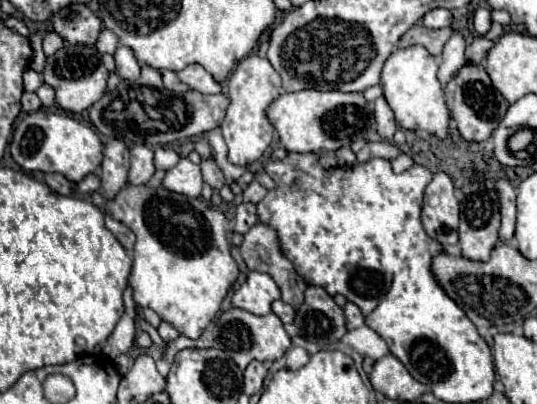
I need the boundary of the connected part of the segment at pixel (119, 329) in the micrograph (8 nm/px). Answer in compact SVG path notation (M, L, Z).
M130 287L124 293L124 305L126 305L126 311L124 311L120 323L116 325L114 333L108 337L108 341L102 347L102 353L108 359L116 359L118 355L128 353L134 345L134 299L132 299Z

